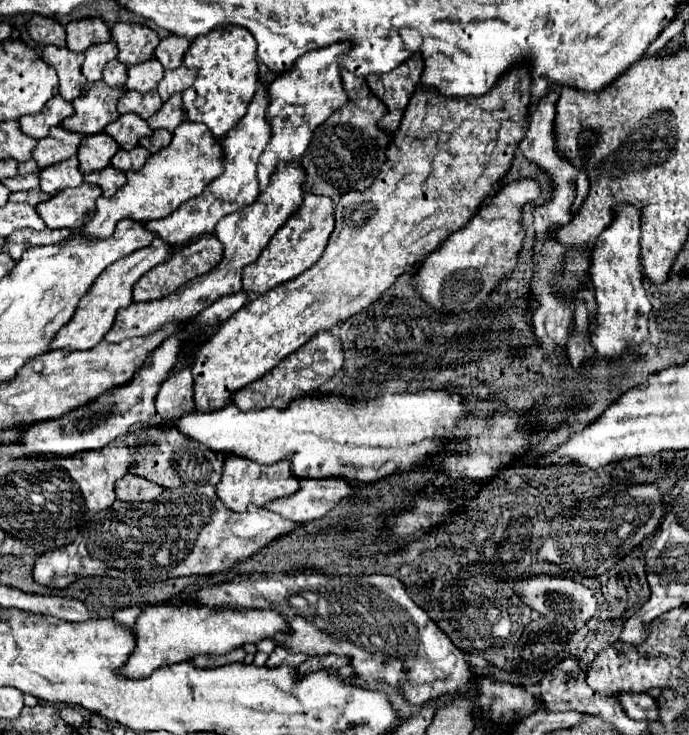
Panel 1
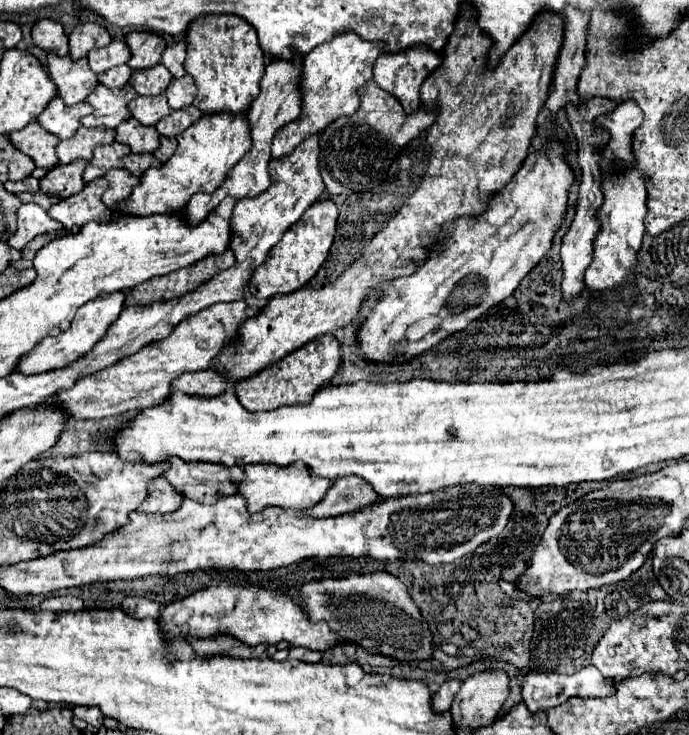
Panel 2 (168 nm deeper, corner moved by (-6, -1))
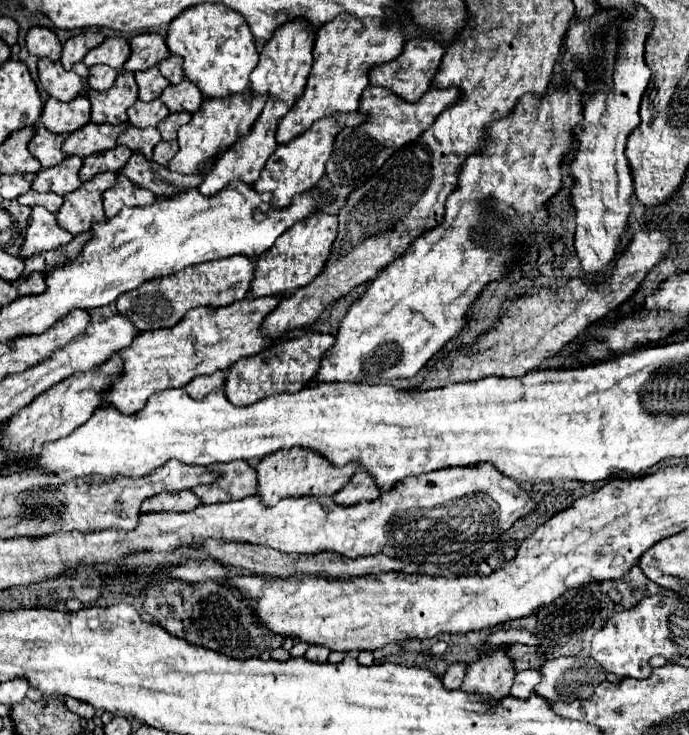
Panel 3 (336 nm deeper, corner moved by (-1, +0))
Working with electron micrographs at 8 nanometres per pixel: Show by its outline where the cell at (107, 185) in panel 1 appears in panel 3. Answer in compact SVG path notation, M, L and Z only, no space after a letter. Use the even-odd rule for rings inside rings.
M121 172L115 174L115 184L103 194L103 204L105 204L105 216L113 218L123 206L147 206L155 200L153 192L147 188L135 188L127 176Z

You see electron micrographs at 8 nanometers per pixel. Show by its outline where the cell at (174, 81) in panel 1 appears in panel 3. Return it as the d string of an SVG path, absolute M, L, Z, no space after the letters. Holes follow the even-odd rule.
M183 80L179 84L169 84L163 94L161 100L167 104L167 108L171 112L197 112L201 102L203 102L203 94L199 92L199 88L191 82L191 80Z

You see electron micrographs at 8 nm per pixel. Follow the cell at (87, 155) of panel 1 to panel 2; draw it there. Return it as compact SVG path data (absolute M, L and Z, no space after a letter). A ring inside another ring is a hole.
M110 143L110 145L102 145L94 149L94 157L88 161L86 169L84 169L84 181L90 183L98 177L104 177L110 169L120 167L122 165L122 157L130 153L128 145L122 143Z

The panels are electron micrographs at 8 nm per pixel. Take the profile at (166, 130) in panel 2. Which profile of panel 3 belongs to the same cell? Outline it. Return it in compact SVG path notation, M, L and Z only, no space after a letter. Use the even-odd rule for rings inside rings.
M177 112L177 114L169 114L167 118L163 118L157 126L157 130L161 132L163 140L175 140L177 138L177 130L187 124L191 120L189 112Z

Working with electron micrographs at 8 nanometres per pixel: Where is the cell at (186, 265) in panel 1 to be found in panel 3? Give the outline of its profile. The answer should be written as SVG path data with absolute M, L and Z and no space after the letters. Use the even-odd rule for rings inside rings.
M229 256L227 260L215 260L211 264L197 264L197 266L185 268L183 272L175 272L171 276L163 276L163 280L149 280L147 284L141 284L139 288L119 296L117 310L119 310L119 314L127 316L135 324L135 328L139 328L139 332L153 330L153 328L171 328L191 308L199 308L199 306L229 306L235 300L243 300L247 296L251 280L253 280L253 262L247 256Z

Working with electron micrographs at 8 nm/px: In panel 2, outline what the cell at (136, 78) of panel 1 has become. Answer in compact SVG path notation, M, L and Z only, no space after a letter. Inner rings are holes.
M162 63L146 71L144 69L134 71L130 77L130 83L138 95L160 95L166 91L170 81L172 81L172 75Z

